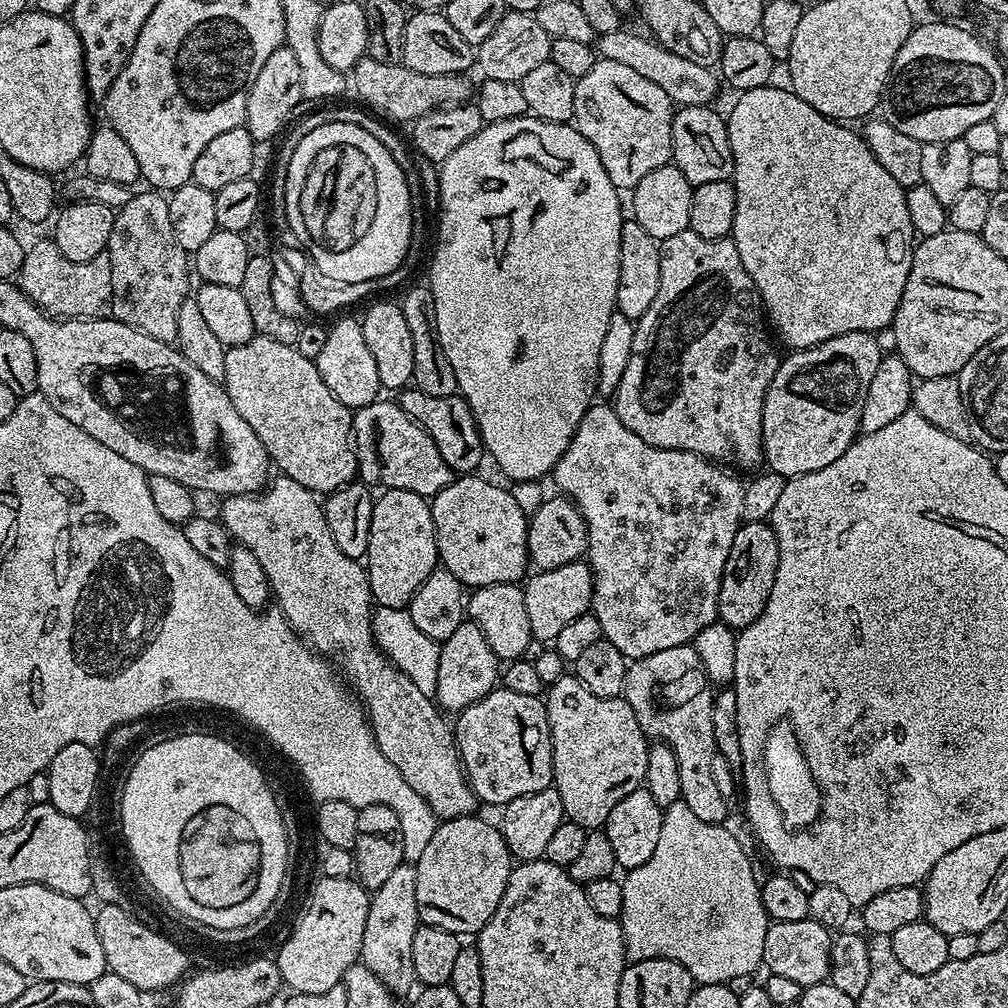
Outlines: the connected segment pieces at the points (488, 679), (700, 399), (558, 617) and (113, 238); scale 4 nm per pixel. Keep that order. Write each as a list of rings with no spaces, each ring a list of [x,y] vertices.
[[[465,619],[463,624],[440,644],[438,658],[438,686],[434,699],[441,709],[448,714],[459,714],[463,708],[478,702],[497,687],[498,677],[502,672],[501,661],[496,659],[486,634],[478,630],[473,620]]]
[[[689,230],[682,234],[674,234],[674,238],[659,241],[659,246],[662,278],[658,278],[658,295],[654,297],[654,302],[650,302],[650,310],[646,310],[646,314],[642,314],[642,318],[635,321],[634,350],[630,350],[630,363],[626,365],[626,374],[614,397],[618,418],[622,418],[622,426],[626,426],[626,430],[634,430],[634,434],[638,434],[642,442],[650,442],[650,446],[658,446],[662,450],[686,450],[703,456],[705,460],[723,462],[728,466],[737,464],[740,468],[759,469],[765,463],[762,438],[764,399],[770,382],[778,370],[781,357],[776,356],[776,348],[772,345],[773,337],[766,327],[766,313],[764,305],[760,303],[758,290],[750,274],[746,274],[746,266],[742,266],[742,258],[738,258],[738,246],[728,236],[702,238],[702,234],[694,234]]]
[[[583,559],[558,566],[554,570],[537,571],[523,585],[526,614],[530,618],[532,639],[554,642],[558,633],[574,618],[590,611],[592,606],[592,570]]]
[[[155,189],[143,191],[133,193],[130,201],[117,209],[110,232],[106,249],[111,270],[109,313],[124,325],[173,343],[177,336],[178,309],[189,293],[190,258],[174,238],[167,197]]]

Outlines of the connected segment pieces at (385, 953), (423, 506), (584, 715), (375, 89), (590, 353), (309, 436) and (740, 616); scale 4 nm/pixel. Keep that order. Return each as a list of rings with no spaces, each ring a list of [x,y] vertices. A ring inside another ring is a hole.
[[[405,862],[390,874],[382,886],[375,888],[369,899],[365,933],[360,951],[361,963],[377,974],[379,980],[397,996],[403,996],[416,984],[411,943],[419,928],[420,915],[417,912],[418,874],[416,865]]]
[[[384,488],[375,497],[376,505],[370,518],[370,546],[366,557],[368,581],[373,601],[382,608],[407,609],[408,603],[414,598],[418,586],[430,578],[430,574],[438,567],[436,554],[436,527],[432,517],[432,505],[425,497],[414,494],[410,490]]]
[[[565,674],[547,689],[546,707],[552,735],[552,778],[562,798],[564,815],[569,821],[587,830],[603,829],[610,818],[610,810],[614,810],[614,806],[618,806],[626,794],[643,785],[649,737],[645,736],[642,726],[638,726],[638,718],[634,718],[634,710],[630,710],[628,700],[619,696],[597,698],[572,674]]]
[[[367,54],[350,69],[351,87],[352,84],[356,87],[357,94],[369,104],[367,107],[373,113],[389,121],[411,122],[428,112],[435,112],[437,108],[459,106],[471,101],[474,96],[474,84],[471,84],[468,78],[464,74],[458,76],[418,74],[418,70],[410,70],[402,62],[399,64],[378,62],[373,56]]]
[[[525,114],[516,118],[506,118],[493,124],[485,123],[480,132],[474,134],[474,138],[462,142],[462,146],[458,146],[458,150],[454,150],[454,154],[450,154],[450,158],[446,158],[443,164],[439,165],[438,172],[440,172],[440,233],[436,236],[436,249],[432,252],[432,269],[428,272],[429,281],[427,280],[427,283],[434,294],[436,337],[442,346],[442,354],[446,354],[446,359],[450,361],[450,367],[454,369],[454,378],[456,379],[459,395],[464,397],[465,402],[467,402],[474,414],[476,425],[480,431],[480,437],[484,443],[485,453],[489,457],[493,456],[496,459],[497,466],[512,480],[536,480],[539,476],[547,477],[551,473],[553,466],[558,462],[558,458],[562,458],[566,446],[570,446],[570,442],[574,438],[574,434],[578,430],[578,426],[582,422],[586,410],[592,405],[594,397],[597,395],[598,354],[602,351],[602,338],[606,335],[606,326],[610,326],[610,318],[612,317],[612,313],[616,311],[618,270],[620,269],[620,263],[618,262],[620,235],[622,234],[622,226],[626,219],[625,213],[620,213],[621,193],[614,186],[614,182],[610,182],[610,174],[606,174],[606,170],[602,166],[602,162],[598,158],[594,146],[590,146],[590,142],[586,142],[584,135],[575,126],[568,122],[555,124],[549,120],[540,120],[531,114]]]
[[[259,334],[238,346],[228,348],[224,357],[226,374],[222,383],[230,402],[234,402],[234,410],[238,410],[250,430],[258,434],[262,446],[266,446],[269,461],[275,467],[277,464],[280,467],[277,469],[283,475],[294,478],[298,486],[306,486],[306,490],[317,494],[337,492],[342,486],[357,479],[356,449],[352,442],[353,409],[342,406],[342,402],[330,394],[330,386],[322,382],[322,374],[318,374],[314,360],[302,358],[294,346]]]
[[[750,520],[741,523],[734,534],[734,546],[730,546],[730,558],[726,558],[726,570],[722,574],[722,586],[718,590],[718,620],[727,628],[739,630],[750,626],[762,610],[766,610],[766,602],[770,598],[770,590],[774,590],[774,574],[778,570],[778,538],[774,534],[771,523],[762,520]]]

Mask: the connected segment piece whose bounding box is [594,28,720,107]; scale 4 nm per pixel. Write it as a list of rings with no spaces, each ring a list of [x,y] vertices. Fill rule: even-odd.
[[[621,28],[618,31],[610,31],[606,35],[599,35],[594,46],[603,59],[620,62],[624,66],[629,66],[630,70],[637,71],[644,78],[649,78],[650,82],[665,90],[667,96],[679,107],[711,105],[715,101],[720,92],[720,80],[711,69],[698,66],[696,62],[666,50],[657,44],[655,39],[644,36],[630,32],[627,28]]]

